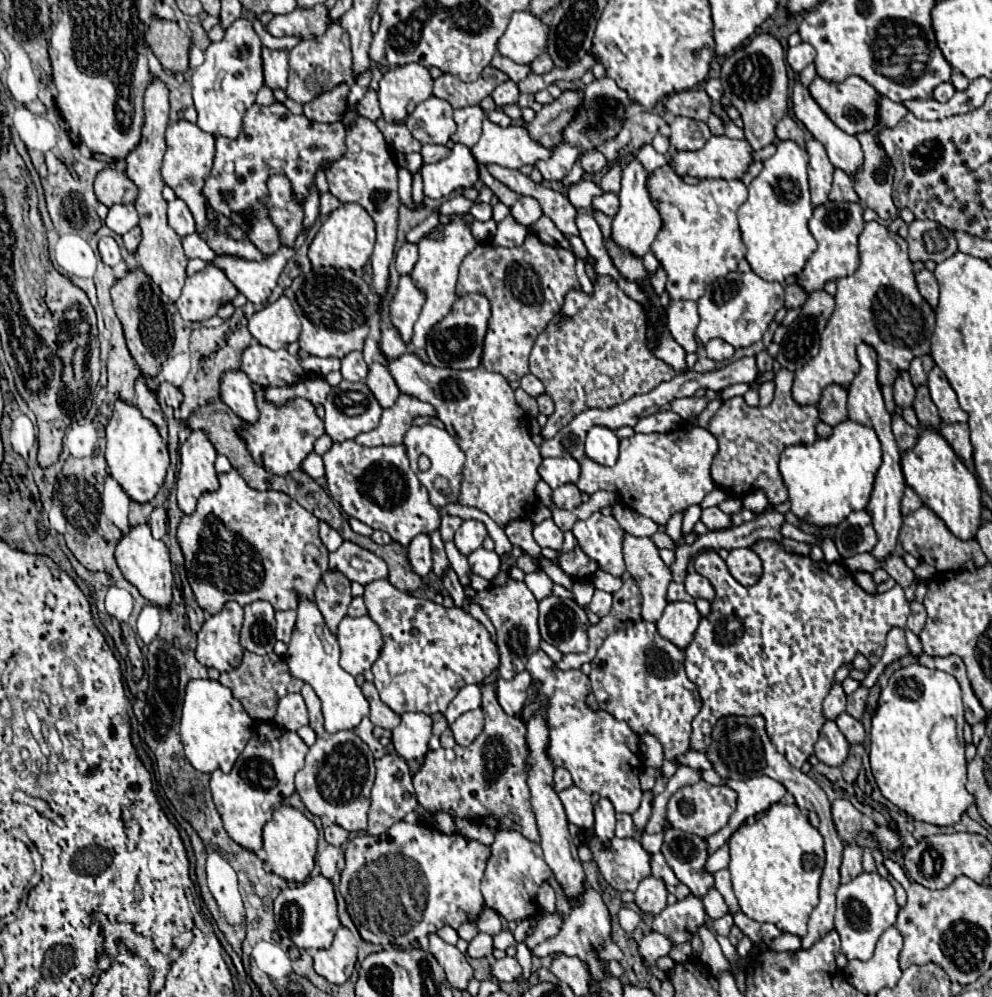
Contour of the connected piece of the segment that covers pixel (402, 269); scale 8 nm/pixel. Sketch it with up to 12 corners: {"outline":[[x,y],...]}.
{"outline":[[406,243],[396,253],[396,271],[408,275],[418,261],[418,247]]}

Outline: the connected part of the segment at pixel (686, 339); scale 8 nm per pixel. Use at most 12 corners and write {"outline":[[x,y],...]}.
{"outline":[[670,299],[668,329],[686,353],[696,353],[697,302]]}

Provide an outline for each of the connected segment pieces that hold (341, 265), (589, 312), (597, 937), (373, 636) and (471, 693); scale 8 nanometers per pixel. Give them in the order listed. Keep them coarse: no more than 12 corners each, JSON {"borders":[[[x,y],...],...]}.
{"borders":[[[344,203],[320,227],[312,267],[362,269],[374,221]],[[608,275],[572,289],[530,373],[554,399],[544,439],[676,373],[640,303]],[[584,883],[560,933],[536,957],[578,957],[594,981],[608,977],[598,951],[612,919],[600,893]],[[368,617],[338,627],[340,667],[364,673],[378,659],[382,635]],[[468,685],[450,701],[444,717],[452,725],[462,713],[478,709],[480,687]]]}

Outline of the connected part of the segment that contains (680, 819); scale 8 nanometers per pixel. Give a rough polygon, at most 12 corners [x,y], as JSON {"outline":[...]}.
{"outline":[[706,781],[668,801],[674,829],[718,833],[736,809],[736,791]]}

